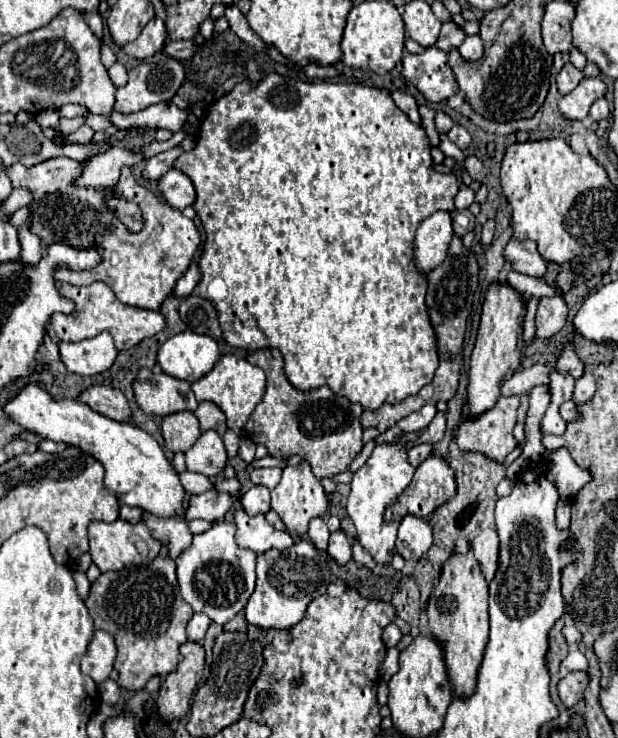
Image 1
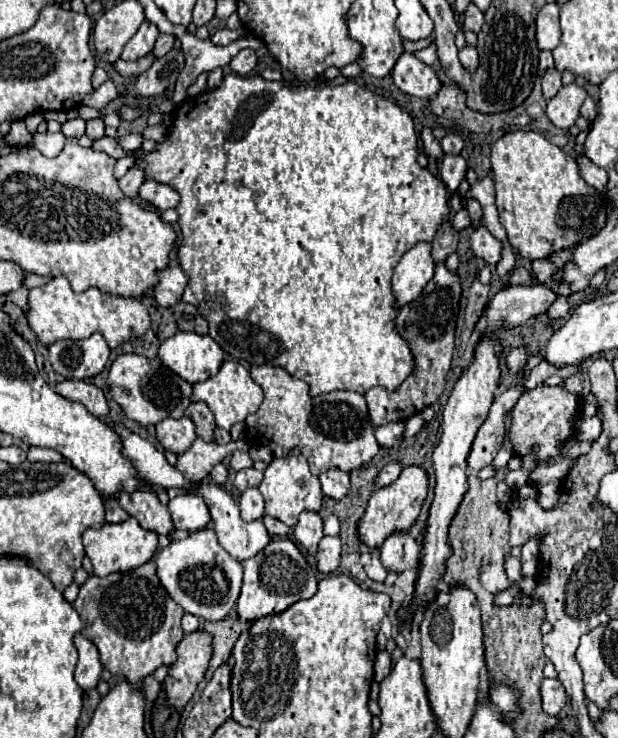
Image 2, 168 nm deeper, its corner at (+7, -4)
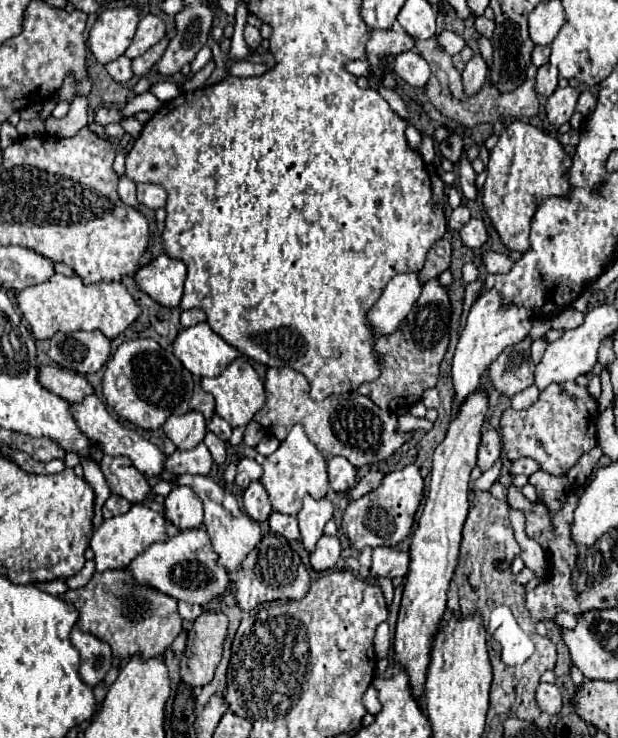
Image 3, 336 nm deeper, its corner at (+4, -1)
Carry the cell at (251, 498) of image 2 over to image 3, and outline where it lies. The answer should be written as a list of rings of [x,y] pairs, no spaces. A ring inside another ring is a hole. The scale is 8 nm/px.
[[[255,481],[251,483],[245,493],[243,493],[243,507],[245,507],[245,513],[253,519],[253,521],[267,521],[267,517],[271,515],[271,501],[269,501],[269,495],[265,491],[265,487]]]

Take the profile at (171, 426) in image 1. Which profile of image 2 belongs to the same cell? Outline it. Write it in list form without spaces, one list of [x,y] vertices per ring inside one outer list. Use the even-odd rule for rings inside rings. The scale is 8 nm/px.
[[[182,416],[178,420],[166,418],[156,424],[156,436],[158,442],[164,446],[164,450],[170,450],[174,454],[184,454],[196,440],[194,422],[188,416]]]

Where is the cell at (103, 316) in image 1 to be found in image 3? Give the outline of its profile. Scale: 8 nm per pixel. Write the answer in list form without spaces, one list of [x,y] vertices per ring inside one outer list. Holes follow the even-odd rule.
[[[55,273],[51,279],[27,287],[17,295],[17,307],[27,319],[35,339],[51,339],[57,331],[93,331],[99,329],[107,339],[121,335],[137,317],[139,305],[123,283],[93,283],[83,285],[77,275],[65,277]]]

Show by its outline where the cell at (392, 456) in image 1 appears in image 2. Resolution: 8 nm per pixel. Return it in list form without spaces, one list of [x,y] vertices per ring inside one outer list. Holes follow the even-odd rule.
[[[360,544],[360,552],[370,552],[370,554],[372,554],[372,564],[366,566],[368,578],[372,578],[374,582],[384,582],[386,576],[388,576],[388,572],[386,572],[384,566],[380,564],[380,556],[378,556],[380,552],[378,552],[378,548],[368,548],[366,544]]]

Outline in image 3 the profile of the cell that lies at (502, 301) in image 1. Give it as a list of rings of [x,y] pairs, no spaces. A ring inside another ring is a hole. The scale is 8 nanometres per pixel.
[[[479,389],[475,391],[475,395],[471,395],[471,399],[467,399],[467,403],[463,403],[463,407],[459,407],[455,417],[451,419],[445,439],[435,449],[429,497],[423,507],[423,515],[419,519],[419,527],[411,539],[411,549],[409,549],[411,563],[403,589],[393,647],[395,647],[395,661],[399,661],[409,673],[411,691],[415,697],[421,697],[423,693],[431,639],[437,633],[441,617],[447,609],[445,607],[447,589],[459,563],[461,527],[469,511],[469,495],[471,495],[469,475],[477,461],[477,447],[481,441],[487,409],[489,409],[489,393],[487,389]]]

